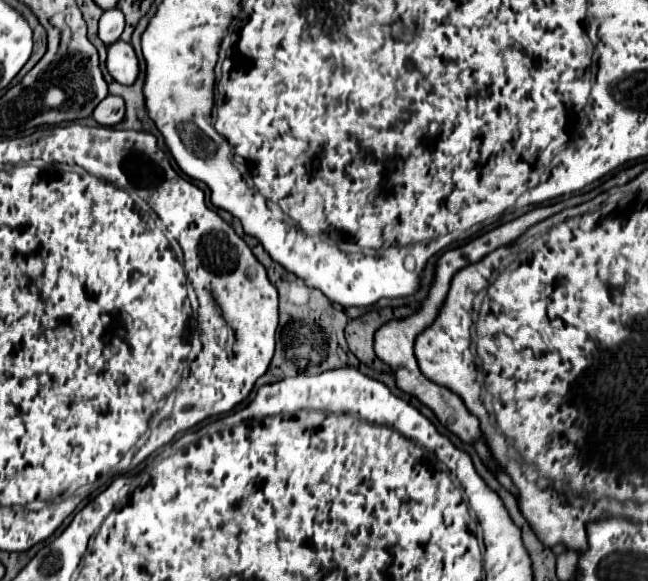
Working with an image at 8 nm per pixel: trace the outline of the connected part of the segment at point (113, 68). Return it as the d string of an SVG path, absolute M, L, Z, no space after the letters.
M119 39L117 43L109 45L107 71L111 73L111 77L115 81L119 81L123 85L131 85L137 79L139 63L137 63L137 55L135 55L131 43L125 43Z

